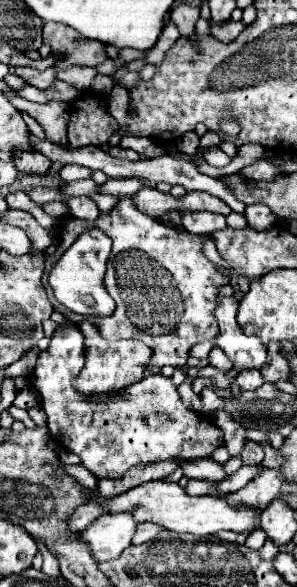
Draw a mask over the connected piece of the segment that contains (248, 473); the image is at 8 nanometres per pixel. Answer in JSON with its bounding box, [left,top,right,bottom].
[218,463,266,493]

